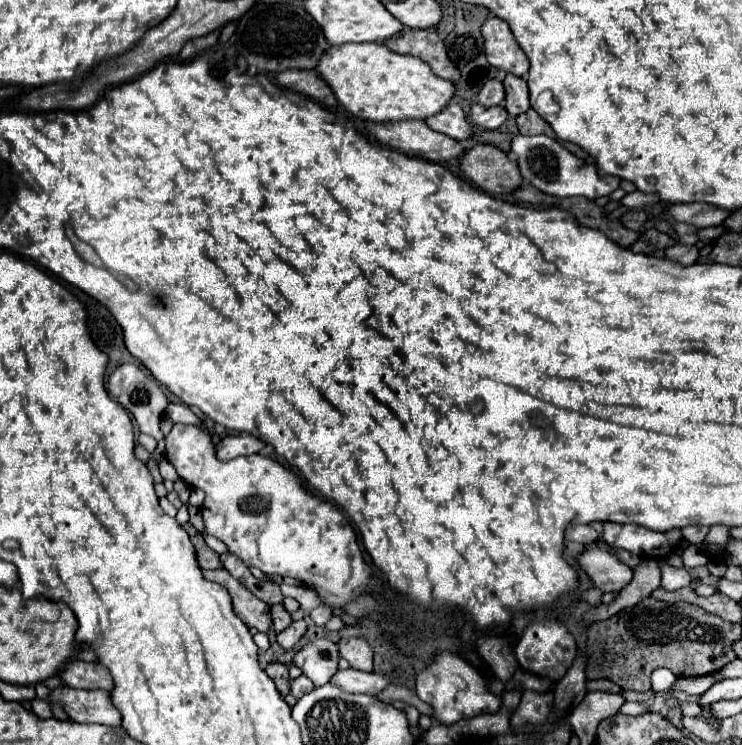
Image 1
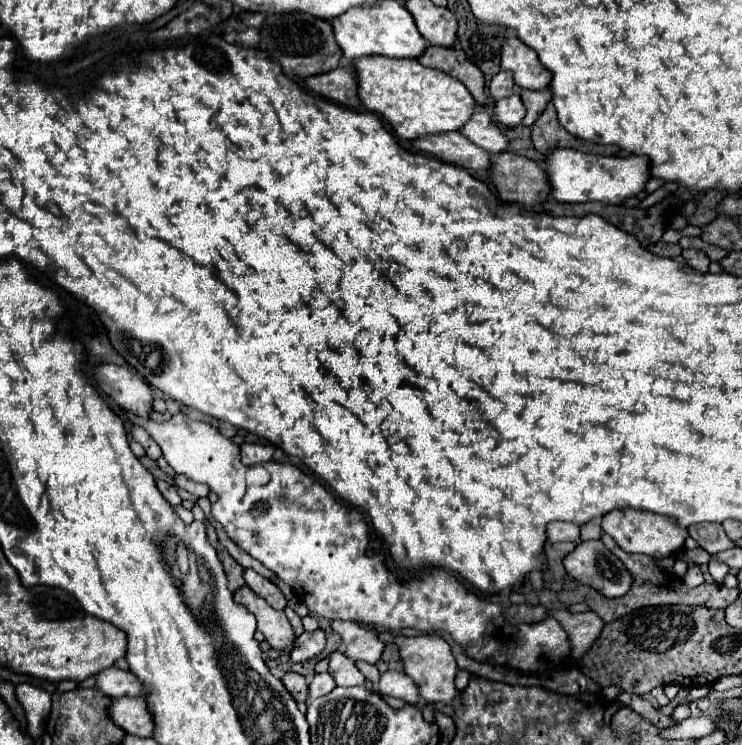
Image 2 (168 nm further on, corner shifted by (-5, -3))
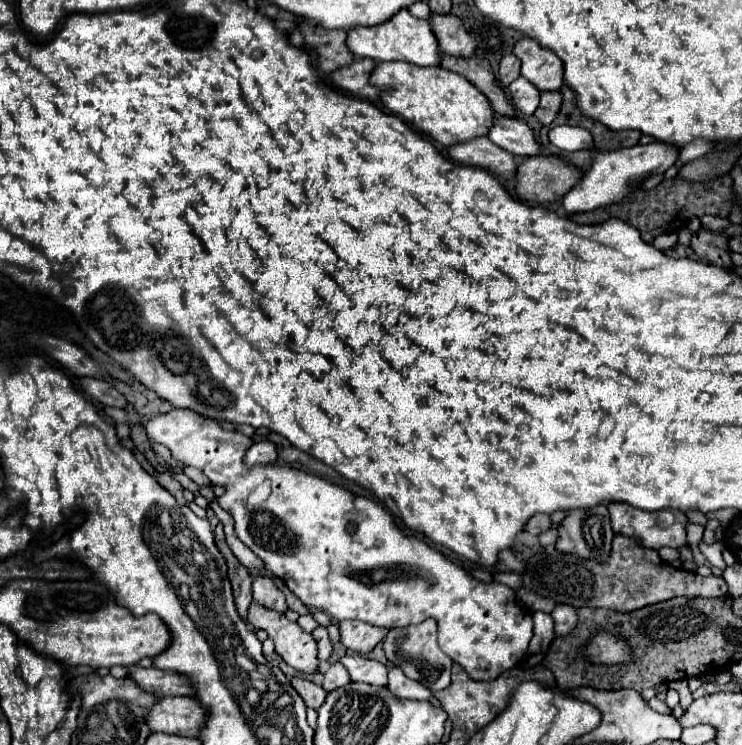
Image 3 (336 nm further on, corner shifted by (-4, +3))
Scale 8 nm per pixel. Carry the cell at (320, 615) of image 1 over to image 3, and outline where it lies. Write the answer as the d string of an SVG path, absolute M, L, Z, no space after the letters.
M342 620L338 626L340 626L342 644L348 650L354 650L360 654L372 652L374 646L382 642L388 634L388 628L380 628L362 620Z

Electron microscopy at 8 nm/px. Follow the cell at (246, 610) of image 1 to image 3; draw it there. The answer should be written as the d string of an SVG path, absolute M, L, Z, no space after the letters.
M254 602L248 610L248 622L256 630L268 632L276 644L276 652L284 658L286 664L304 674L316 674L320 670L316 640L296 622L290 622L284 614L266 610Z

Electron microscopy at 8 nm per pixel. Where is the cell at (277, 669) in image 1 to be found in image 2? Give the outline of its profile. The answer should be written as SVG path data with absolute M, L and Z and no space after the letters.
M287 672L281 682L285 684L285 688L289 690L289 694L297 700L297 702L305 702L307 698L307 682L305 682L305 676L301 674L295 674L295 672Z

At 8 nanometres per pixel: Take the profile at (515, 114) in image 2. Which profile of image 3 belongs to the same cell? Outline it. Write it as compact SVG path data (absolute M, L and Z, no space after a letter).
M520 76L508 86L508 90L510 90L512 102L520 114L524 114L524 116L534 114L534 110L540 104L540 90L532 82L528 82L524 76Z

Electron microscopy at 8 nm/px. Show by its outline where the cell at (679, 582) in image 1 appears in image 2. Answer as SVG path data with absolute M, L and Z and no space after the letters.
M693 564L685 574L683 574L683 578L681 578L687 586L699 586L699 584L703 584L705 580L703 580L703 574L701 574L701 568L697 566L697 564Z

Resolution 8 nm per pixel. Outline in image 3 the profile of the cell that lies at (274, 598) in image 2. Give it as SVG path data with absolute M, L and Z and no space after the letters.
M262 576L254 578L252 588L254 588L254 602L256 604L260 604L268 610L276 610L280 614L284 614L288 610L282 590L278 590L270 578L262 578Z

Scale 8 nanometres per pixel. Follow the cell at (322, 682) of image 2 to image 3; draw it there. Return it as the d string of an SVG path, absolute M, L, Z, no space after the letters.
M334 662L334 664L324 672L324 684L322 684L322 688L324 688L326 692L332 692L334 688L340 688L340 686L344 686L344 684L348 684L348 682L350 682L348 670L346 670L340 662Z

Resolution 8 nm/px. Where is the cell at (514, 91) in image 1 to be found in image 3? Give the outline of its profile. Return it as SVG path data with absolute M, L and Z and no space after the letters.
M542 92L540 106L538 106L538 110L534 112L534 116L536 116L544 126L550 126L550 124L558 118L560 106L562 106L562 94L560 94L560 92Z

